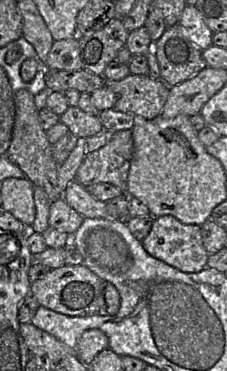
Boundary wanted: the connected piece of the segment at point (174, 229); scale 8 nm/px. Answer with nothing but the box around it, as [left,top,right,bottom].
[143,216,209,273]

